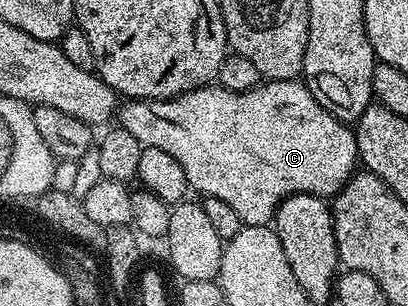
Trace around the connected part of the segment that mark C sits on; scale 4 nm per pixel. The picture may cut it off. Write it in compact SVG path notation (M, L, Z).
M273 79L263 85L251 87L249 91L231 91L219 85L209 85L177 95L175 99L129 99L119 108L118 123L126 129L126 133L138 137L138 141L145 148L153 147L162 149L162 153L170 153L170 157L174 157L174 161L182 165L182 173L186 173L186 181L193 192L201 191L201 196L226 201L226 205L230 205L230 209L238 213L241 224L245 227L263 227L271 224L276 218L280 202L291 195L334 197L348 184L358 167L355 130L347 122L334 118L329 111L322 109L322 105L314 101L314 97L303 82L296 79Z

